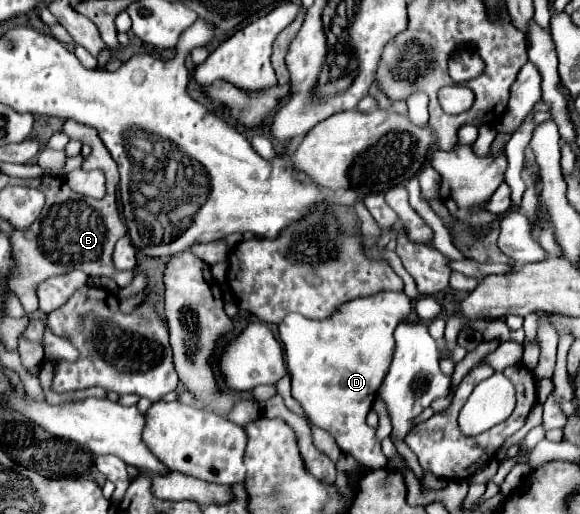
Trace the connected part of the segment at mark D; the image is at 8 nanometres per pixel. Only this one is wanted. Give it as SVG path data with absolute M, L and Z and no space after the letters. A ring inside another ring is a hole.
M376 293L372 297L360 297L356 301L348 301L344 305L344 313L336 313L324 321L312 321L298 313L284 317L278 325L280 341L284 345L286 369L292 379L292 397L300 403L306 417L312 425L328 431L342 453L354 457L364 471L384 469L388 459L380 449L380 441L376 439L376 429L368 427L366 415L376 399L378 387L382 385L394 355L394 329L400 321L408 317L412 309L412 301L404 293Z

